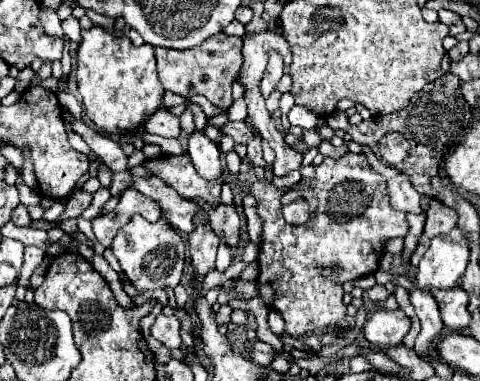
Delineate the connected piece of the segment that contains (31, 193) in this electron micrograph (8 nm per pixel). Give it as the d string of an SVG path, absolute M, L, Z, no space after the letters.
M19 175L16 181L16 187L19 191L19 198L25 206L36 205L40 203L41 196L37 191L26 186L23 181L22 175Z

